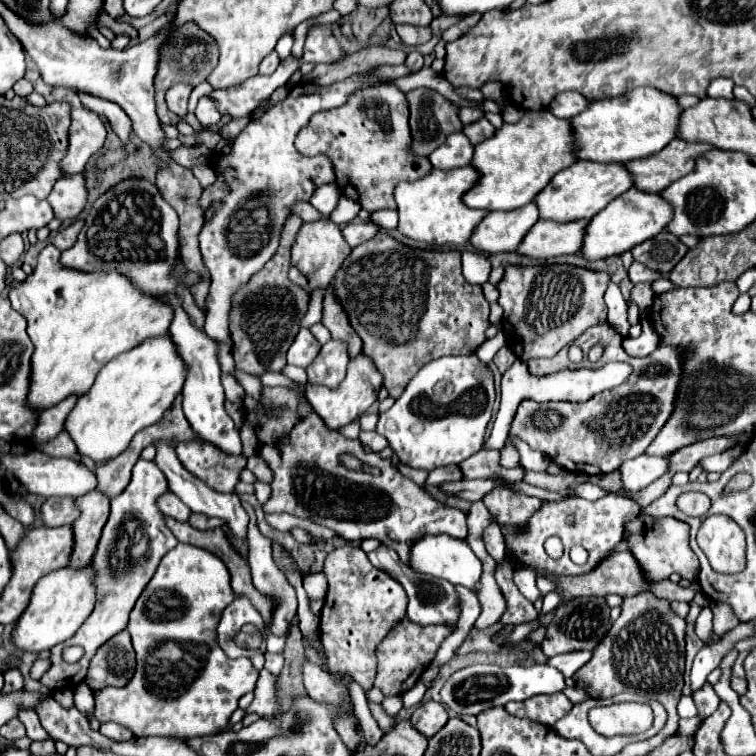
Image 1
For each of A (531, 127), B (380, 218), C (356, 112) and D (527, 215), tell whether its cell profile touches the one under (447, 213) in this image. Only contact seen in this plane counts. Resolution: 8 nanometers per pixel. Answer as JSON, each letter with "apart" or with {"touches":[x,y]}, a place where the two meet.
{"A":{"touches":[470,188]},"B":{"touches":[397,218]},"C":{"touches":[405,181]},"D":{"touches":[475,227]}}

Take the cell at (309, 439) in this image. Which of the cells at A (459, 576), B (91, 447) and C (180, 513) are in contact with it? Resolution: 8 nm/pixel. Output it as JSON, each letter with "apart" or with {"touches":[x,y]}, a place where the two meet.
{"A":{"touches":[432,533]},"B":"apart","C":"apart"}

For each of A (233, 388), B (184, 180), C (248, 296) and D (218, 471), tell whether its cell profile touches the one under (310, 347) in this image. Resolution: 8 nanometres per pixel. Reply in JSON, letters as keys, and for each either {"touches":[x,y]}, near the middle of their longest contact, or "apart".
{"A":"apart","B":"apart","C":{"touches":[291,344]},"D":"apart"}

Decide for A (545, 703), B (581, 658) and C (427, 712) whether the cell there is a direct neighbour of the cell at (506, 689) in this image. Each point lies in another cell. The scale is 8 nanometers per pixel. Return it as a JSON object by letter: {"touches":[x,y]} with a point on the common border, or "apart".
{"A":{"touches":[533,696]},"B":{"touches":[555,668]},"C":{"touches":[446,708]}}

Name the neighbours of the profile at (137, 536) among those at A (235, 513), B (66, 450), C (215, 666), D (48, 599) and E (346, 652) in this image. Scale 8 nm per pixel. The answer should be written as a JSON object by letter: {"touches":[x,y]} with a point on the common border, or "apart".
{"A":{"touches":[162,472]},"B":"apart","C":{"touches":[146,584]},"D":{"touches":[90,611]},"E":"apart"}

